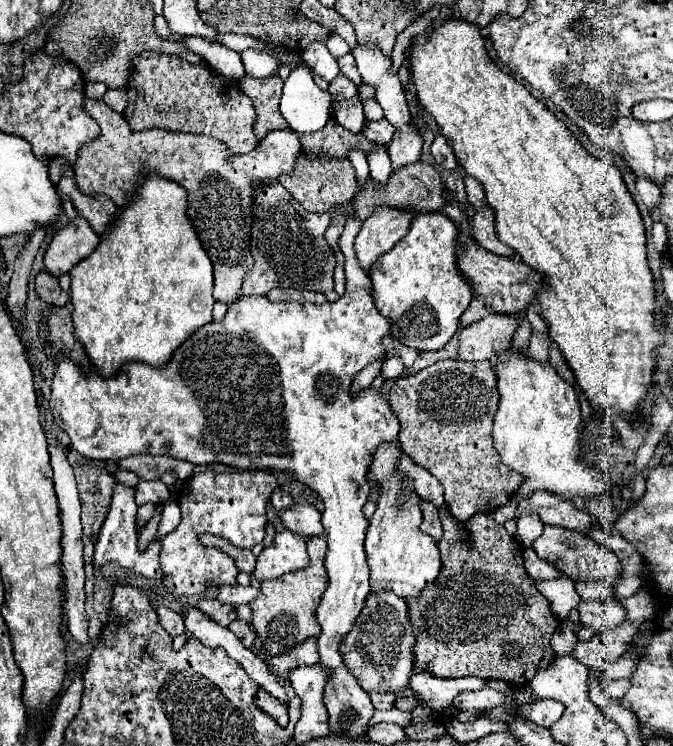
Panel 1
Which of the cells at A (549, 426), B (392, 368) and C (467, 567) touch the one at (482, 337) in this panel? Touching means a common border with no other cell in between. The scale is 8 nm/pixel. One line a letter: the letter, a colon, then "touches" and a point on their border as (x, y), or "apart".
A: touches (501, 351)
B: apart
C: apart

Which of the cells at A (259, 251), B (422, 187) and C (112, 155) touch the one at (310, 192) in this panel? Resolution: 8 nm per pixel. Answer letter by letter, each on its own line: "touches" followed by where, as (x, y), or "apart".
A: touches (298, 201)
B: touches (355, 192)
C: touches (293, 168)

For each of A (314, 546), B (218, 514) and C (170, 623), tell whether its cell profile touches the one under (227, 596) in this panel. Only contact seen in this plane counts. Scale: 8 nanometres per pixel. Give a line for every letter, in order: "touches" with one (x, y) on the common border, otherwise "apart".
A: touches (257, 596)
B: touches (227, 585)
C: apart

